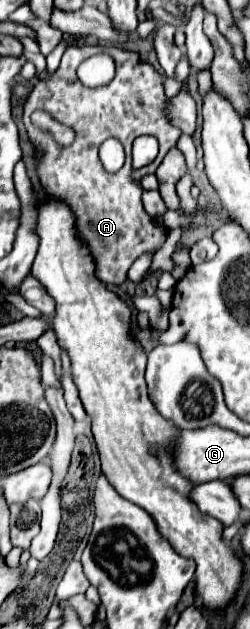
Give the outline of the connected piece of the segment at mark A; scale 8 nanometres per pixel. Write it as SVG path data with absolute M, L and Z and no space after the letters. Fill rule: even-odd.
M82 44L66 48L58 70L50 76L50 80L38 82L24 102L24 126L34 146L34 152L38 154L36 158L38 182L42 184L42 190L48 196L70 206L76 220L76 228L80 228L78 236L88 244L88 250L94 252L92 258L96 264L96 276L106 284L116 284L116 286L122 284L126 280L126 272L132 266L132 262L142 252L156 252L166 238L166 230L154 226L152 218L146 214L142 206L142 186L140 186L140 178L144 174L155 173L162 158L170 148L176 146L182 134L166 118L164 108L168 108L168 96L164 94L162 82L164 76L158 74L150 62L140 60L138 52L124 50L112 44ZM100 52L106 52L114 58L116 76L106 86L84 88L78 82L76 68L86 58ZM34 110L44 110L54 120L70 126L76 134L74 142L62 148L52 140L50 134L34 128L30 122ZM140 134L158 138L160 152L154 162L146 164L140 170L132 170L130 164L132 142ZM110 136L118 138L126 152L124 166L114 174L106 172L98 158L100 144Z

